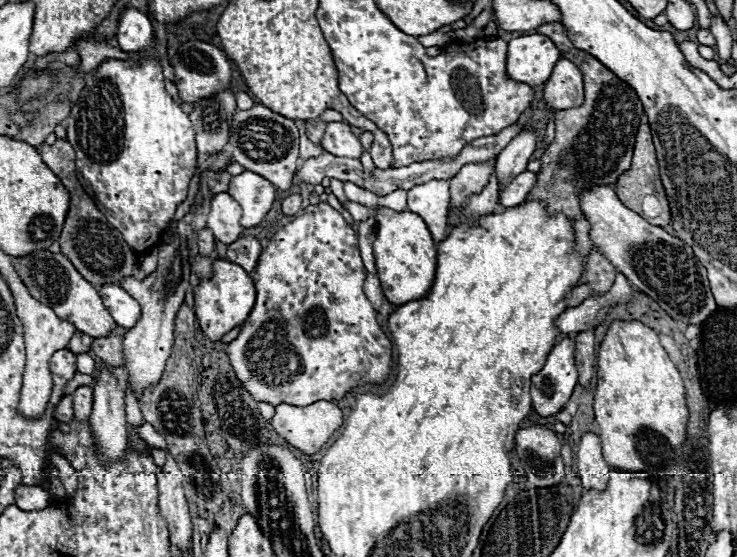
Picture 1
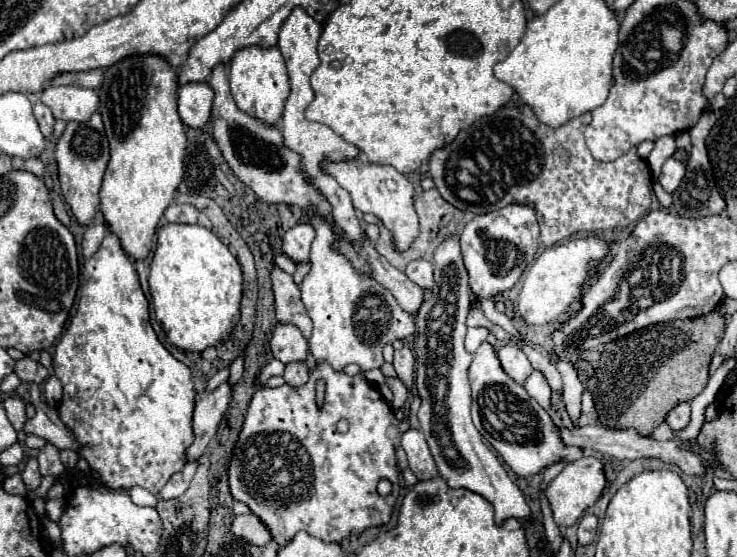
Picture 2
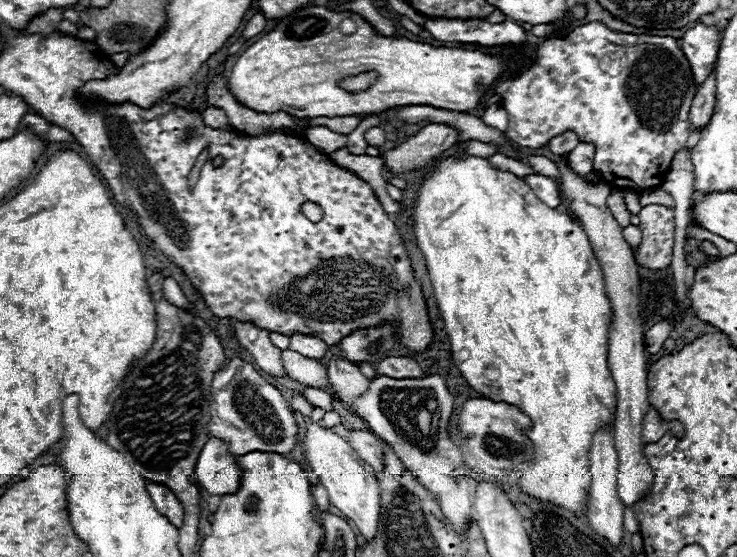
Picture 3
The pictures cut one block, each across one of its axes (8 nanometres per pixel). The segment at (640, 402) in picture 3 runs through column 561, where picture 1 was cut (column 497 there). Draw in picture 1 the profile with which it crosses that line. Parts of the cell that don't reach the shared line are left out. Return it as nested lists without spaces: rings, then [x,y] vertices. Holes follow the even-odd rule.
[[[526,126],[514,140],[496,156],[496,174],[502,184],[508,184],[514,176],[526,170],[526,164],[536,150],[538,132],[534,126]]]

